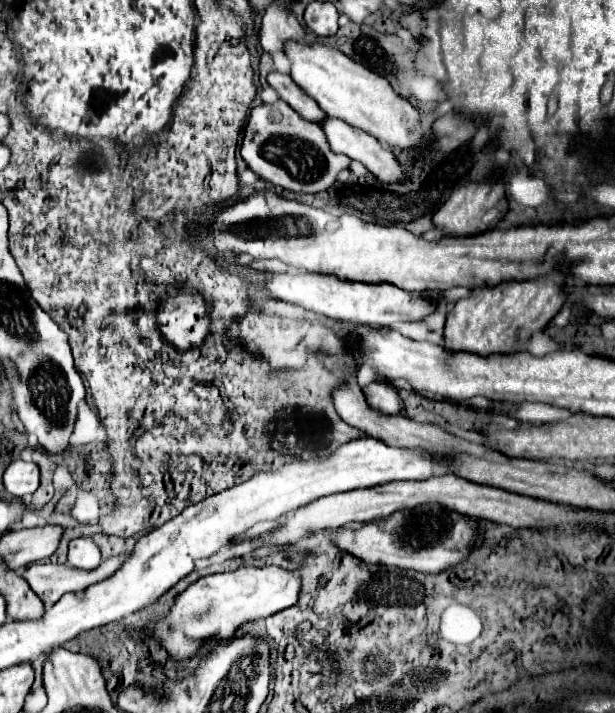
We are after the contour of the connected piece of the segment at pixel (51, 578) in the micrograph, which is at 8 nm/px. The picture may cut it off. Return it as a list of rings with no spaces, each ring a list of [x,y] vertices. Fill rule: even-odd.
[[[114,556],[104,560],[100,568],[82,572],[78,568],[70,568],[68,564],[30,564],[22,570],[22,578],[30,584],[34,594],[44,602],[44,606],[54,606],[66,592],[82,592],[90,584],[112,576],[112,572],[126,560],[128,556]]]

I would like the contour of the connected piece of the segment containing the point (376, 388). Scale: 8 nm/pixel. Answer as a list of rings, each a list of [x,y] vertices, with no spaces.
[[[372,382],[368,386],[362,388],[364,396],[366,396],[366,402],[370,404],[372,410],[380,412],[380,414],[386,414],[386,416],[392,416],[392,414],[398,414],[400,410],[400,396],[398,392],[394,390],[392,384],[380,384],[380,382]]]

